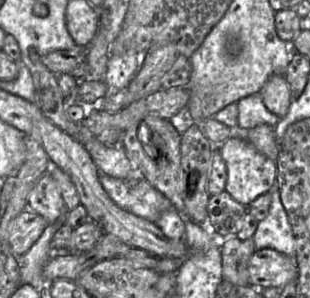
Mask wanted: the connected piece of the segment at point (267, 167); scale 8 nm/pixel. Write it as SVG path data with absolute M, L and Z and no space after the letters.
M229 138L220 143L220 154L226 165L227 180L225 191L240 204L247 206L259 195L264 194L276 183L276 162L269 159L249 142Z

